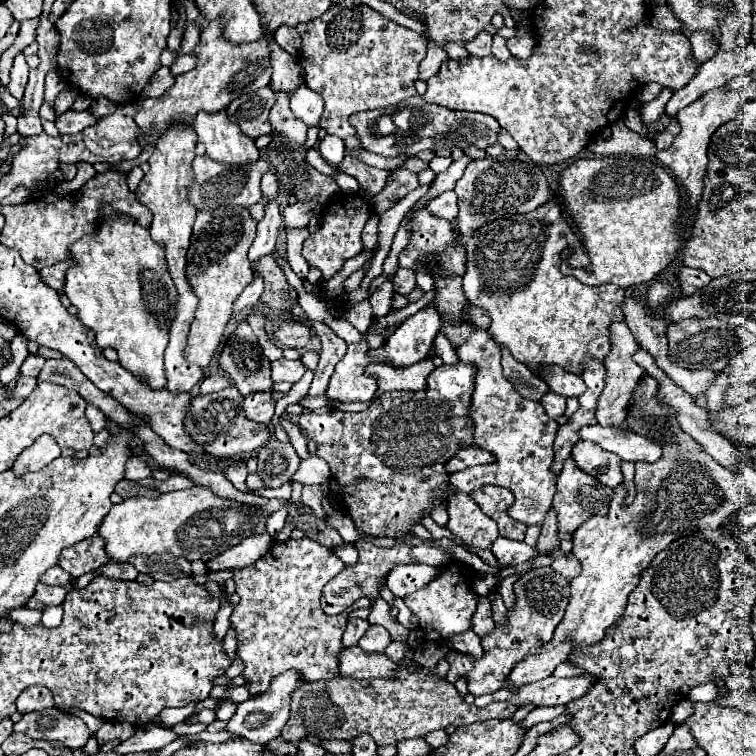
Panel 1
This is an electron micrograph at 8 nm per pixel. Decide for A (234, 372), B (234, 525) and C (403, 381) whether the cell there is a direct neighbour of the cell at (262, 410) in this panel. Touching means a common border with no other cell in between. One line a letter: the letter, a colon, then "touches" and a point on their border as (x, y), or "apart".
A: touches (256, 392)
B: apart
C: apart

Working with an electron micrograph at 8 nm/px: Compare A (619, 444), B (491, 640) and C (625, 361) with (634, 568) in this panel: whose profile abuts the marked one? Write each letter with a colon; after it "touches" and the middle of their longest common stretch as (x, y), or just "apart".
A: touches (652, 439)
B: touches (563, 615)
C: touches (633, 402)

